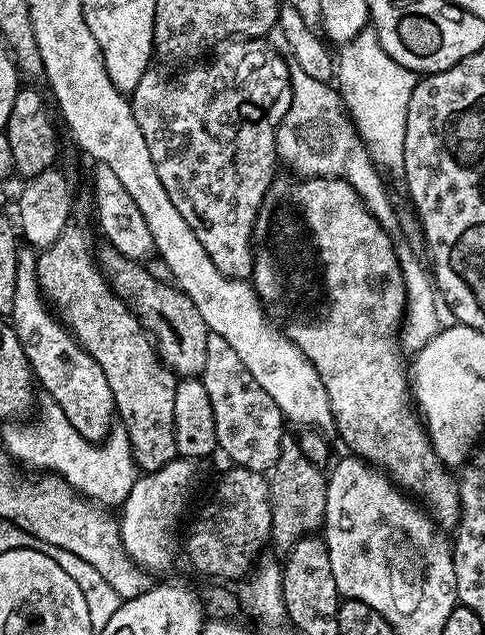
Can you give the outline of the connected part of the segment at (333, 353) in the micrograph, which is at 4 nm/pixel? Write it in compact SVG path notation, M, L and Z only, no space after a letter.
M305 177L298 182L300 183L296 186L296 194L269 192L264 196L264 203L261 204L256 214L250 285L256 291L256 295L260 297L260 302L274 319L276 325L304 353L306 360L310 360L310 364L314 364L322 384L326 384L326 396L330 396L330 408L336 421L336 434L352 449L349 451L355 457L363 458L365 462L380 467L401 490L422 500L423 505L427 507L433 519L441 527L455 527L460 520L460 488L457 479L454 477L453 471L445 466L436 455L436 449L433 448L432 441L428 439L427 429L418 421L417 415L410 405L410 374L406 369L406 358L402 353L401 343L398 341L398 331L405 321L405 282L401 274L400 261L396 257L397 247L394 245L393 235L380 226L379 220L365 206L364 199L360 198L355 188L345 179Z

